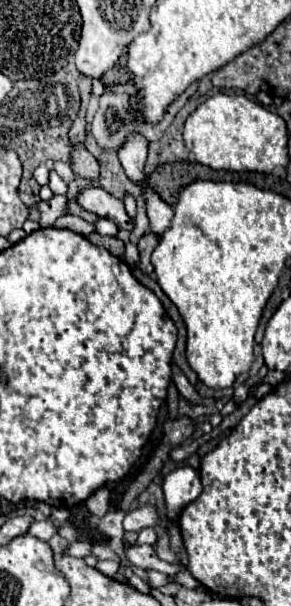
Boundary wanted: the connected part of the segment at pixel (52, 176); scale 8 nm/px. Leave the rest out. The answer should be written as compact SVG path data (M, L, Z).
M55 169L49 171L49 189L51 189L53 193L57 193L57 195L65 195L65 193L67 193L67 183L57 175Z

